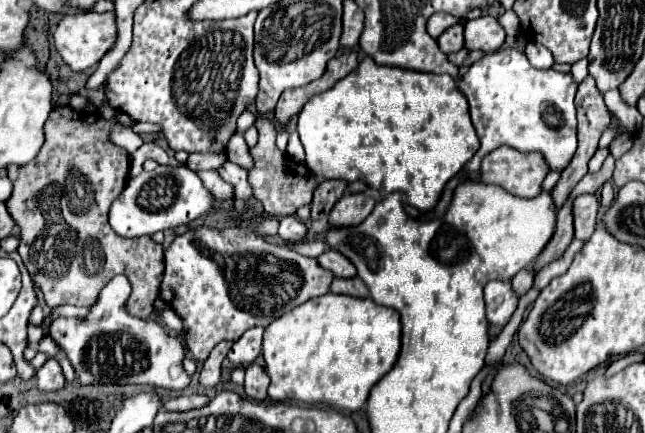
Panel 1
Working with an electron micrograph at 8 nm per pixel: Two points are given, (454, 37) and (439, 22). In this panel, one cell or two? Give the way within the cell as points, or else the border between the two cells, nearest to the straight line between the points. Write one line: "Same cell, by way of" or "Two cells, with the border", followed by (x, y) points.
Two cells, with the border (437, 39), (438, 37), (440, 37), (440, 35), (443, 35), (450, 27), (456, 26), (459, 22), (462, 21)

